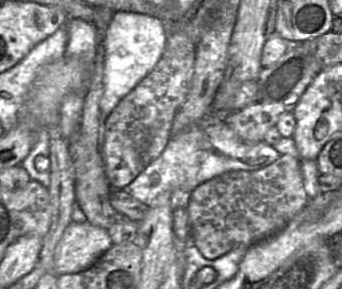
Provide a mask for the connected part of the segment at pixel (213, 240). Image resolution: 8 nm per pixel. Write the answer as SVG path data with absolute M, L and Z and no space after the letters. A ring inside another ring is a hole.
M289 155L254 171L237 170L218 175L196 187L187 203L190 242L208 260L215 260L238 247L249 247L283 230L308 204L300 163Z

